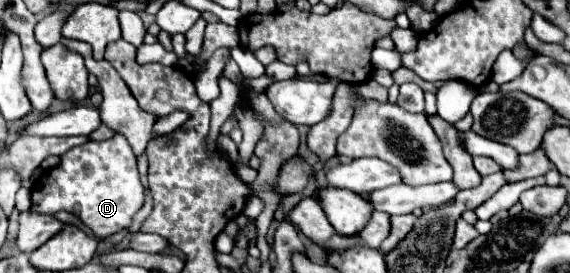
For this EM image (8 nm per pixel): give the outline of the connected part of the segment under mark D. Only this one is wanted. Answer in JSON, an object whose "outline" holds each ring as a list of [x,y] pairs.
{"outline":[[[114,135],[106,141],[88,141],[84,145],[72,147],[66,151],[66,155],[60,157],[62,163],[54,169],[48,169],[42,173],[40,179],[36,179],[32,187],[32,211],[52,215],[56,211],[68,211],[76,215],[98,239],[106,239],[122,229],[126,229],[134,217],[134,213],[144,205],[144,187],[138,175],[136,157],[132,153],[132,147],[122,135]]]}

